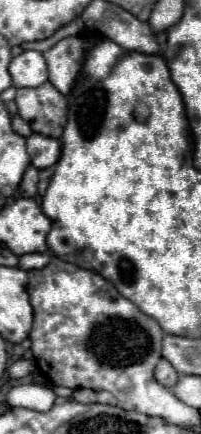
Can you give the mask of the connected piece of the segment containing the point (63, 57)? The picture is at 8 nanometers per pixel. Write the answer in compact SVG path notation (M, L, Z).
M67 37L55 43L51 49L43 53L49 69L49 81L65 95L71 91L73 81L83 63L83 55L87 49L85 37Z

